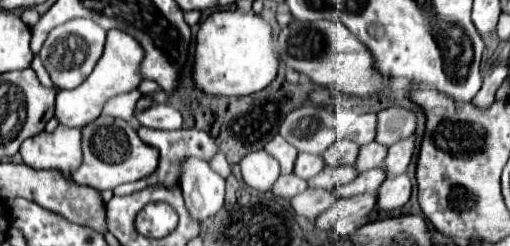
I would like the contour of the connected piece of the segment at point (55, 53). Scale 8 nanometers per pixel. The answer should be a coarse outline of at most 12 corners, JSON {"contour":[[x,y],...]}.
{"contour":[[87,18],[55,28],[39,58],[57,88],[77,88],[103,54]]}

